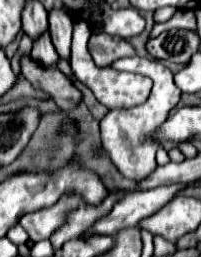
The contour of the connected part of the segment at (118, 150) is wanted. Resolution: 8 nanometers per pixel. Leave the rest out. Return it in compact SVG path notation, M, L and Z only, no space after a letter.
M122 58L112 65L117 71L133 72L133 74L143 74L153 80L153 90L147 98L145 104L133 106L127 110L111 110L103 120L101 120L101 138L103 138L103 148L109 152L113 164L119 168L119 172L125 178L131 180L141 180L151 170L155 170L155 132L161 128L165 122L167 114L171 108L177 106L181 90L173 82L173 72L159 60L153 58Z

